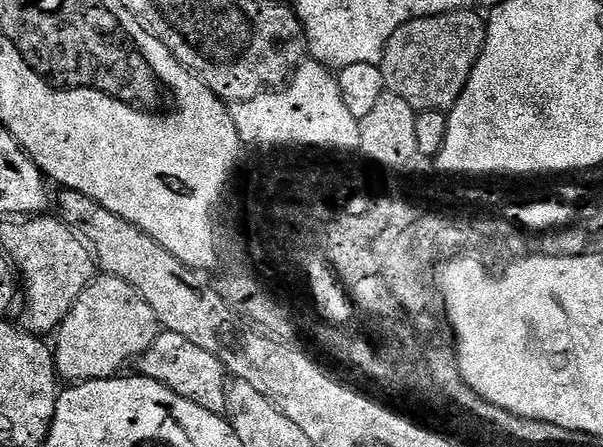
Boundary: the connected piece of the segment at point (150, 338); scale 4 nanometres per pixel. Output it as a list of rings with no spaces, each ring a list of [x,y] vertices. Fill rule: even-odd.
[[[109,274],[97,276],[84,289],[74,308],[66,315],[55,331],[54,353],[56,372],[65,383],[89,382],[99,378],[114,378],[124,365],[135,363],[137,358],[154,344],[158,323],[154,308],[126,284]]]

